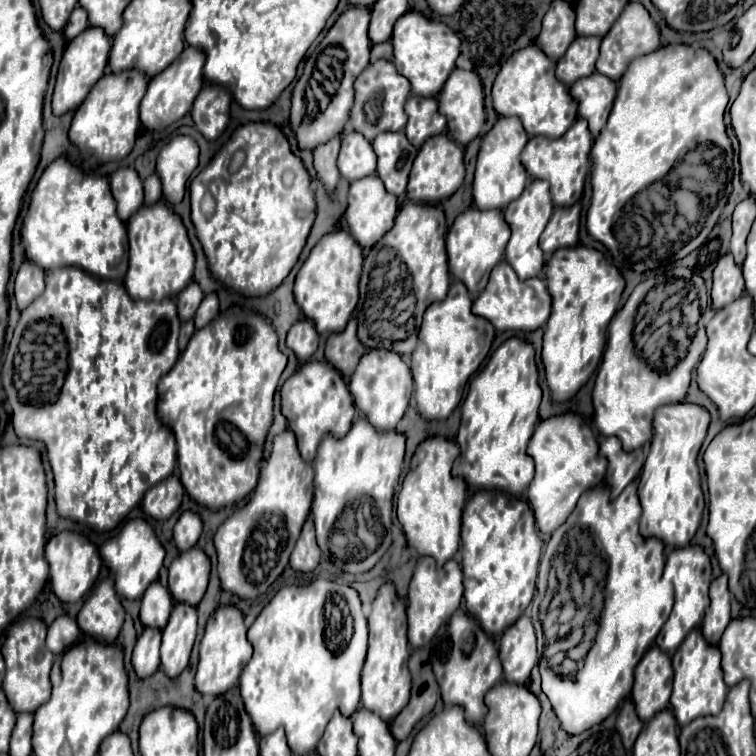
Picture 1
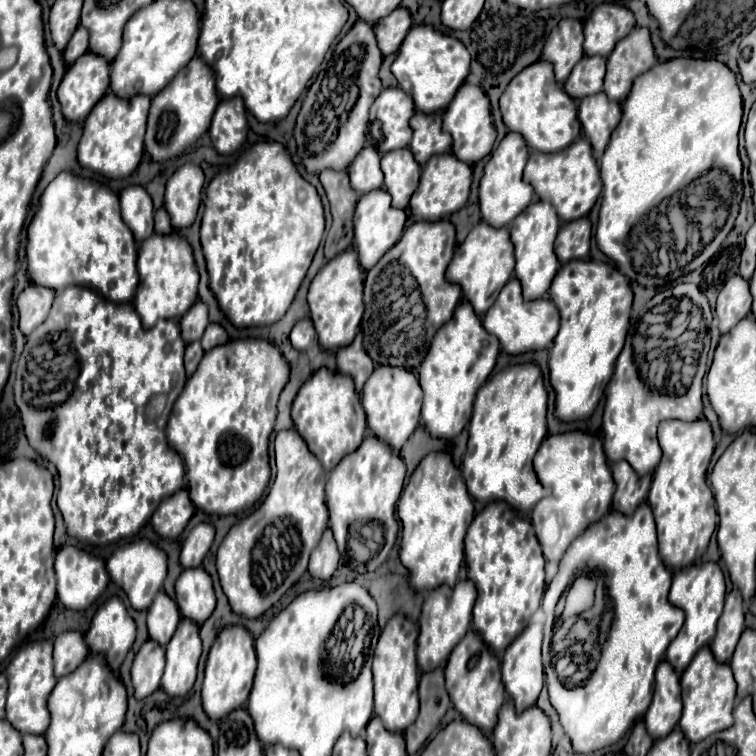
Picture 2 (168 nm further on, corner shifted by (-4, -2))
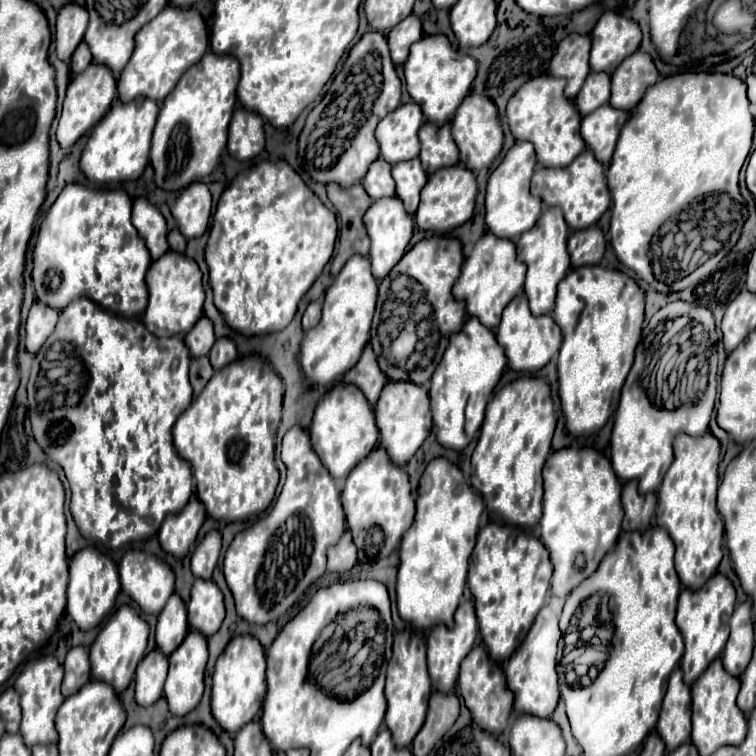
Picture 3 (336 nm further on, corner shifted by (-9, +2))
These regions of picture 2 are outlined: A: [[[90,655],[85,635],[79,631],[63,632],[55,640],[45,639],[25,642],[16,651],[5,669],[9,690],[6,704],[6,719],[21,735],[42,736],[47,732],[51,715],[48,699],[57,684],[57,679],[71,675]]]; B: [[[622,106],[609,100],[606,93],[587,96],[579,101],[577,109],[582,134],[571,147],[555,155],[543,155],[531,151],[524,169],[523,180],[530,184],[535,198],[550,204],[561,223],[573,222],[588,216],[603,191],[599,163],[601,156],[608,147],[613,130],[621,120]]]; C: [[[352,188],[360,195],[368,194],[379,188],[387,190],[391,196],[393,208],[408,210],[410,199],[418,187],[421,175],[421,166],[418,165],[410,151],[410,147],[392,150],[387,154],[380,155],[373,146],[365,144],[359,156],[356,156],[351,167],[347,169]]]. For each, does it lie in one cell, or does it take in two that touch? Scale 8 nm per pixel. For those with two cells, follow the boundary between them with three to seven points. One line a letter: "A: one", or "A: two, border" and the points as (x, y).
A: two, border (53, 640), (52, 659), (54, 662), (54, 674), (57, 678)
B: two, border (581, 137), (591, 146), (592, 157), (597, 162)
C: two, border (381, 155), (380, 168), (383, 173), (384, 187)

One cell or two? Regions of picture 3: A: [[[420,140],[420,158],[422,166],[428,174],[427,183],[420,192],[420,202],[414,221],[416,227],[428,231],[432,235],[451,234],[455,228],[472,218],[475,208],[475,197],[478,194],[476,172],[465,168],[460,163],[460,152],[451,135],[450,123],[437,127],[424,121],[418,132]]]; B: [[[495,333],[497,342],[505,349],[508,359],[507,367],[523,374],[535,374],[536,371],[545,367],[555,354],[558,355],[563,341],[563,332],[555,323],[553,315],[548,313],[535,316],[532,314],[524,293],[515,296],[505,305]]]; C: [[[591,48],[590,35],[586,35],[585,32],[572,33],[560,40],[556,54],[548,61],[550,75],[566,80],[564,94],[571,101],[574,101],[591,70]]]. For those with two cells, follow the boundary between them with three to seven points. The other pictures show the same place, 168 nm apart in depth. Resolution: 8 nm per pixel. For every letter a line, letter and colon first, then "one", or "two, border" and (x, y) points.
A: two, border (459, 162), (451, 166), (439, 167), (428, 175)
B: one
C: one

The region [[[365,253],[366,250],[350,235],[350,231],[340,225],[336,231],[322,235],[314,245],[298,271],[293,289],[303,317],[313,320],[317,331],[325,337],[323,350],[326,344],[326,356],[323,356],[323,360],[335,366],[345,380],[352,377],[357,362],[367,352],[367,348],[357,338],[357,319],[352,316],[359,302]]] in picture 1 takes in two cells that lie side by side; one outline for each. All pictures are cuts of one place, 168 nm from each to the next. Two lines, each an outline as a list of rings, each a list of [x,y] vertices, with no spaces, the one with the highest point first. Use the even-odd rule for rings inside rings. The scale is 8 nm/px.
[[[340,225],[336,231],[320,237],[298,271],[293,289],[294,298],[303,317],[314,321],[322,337],[341,332],[352,317],[359,302],[359,284],[365,253],[366,250],[350,235],[350,231]]]
[[[352,316],[341,332],[327,335],[323,340],[323,350],[325,344],[326,356],[323,356],[323,360],[335,366],[343,379],[351,378],[360,357],[367,352],[367,348],[357,338],[356,317]]]

